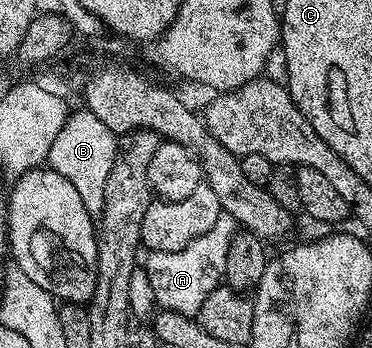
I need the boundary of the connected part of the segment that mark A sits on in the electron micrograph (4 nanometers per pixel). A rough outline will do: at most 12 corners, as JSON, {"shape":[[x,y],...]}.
{"shape":[[236,225],[150,252],[159,309],[194,316],[223,283]]}

